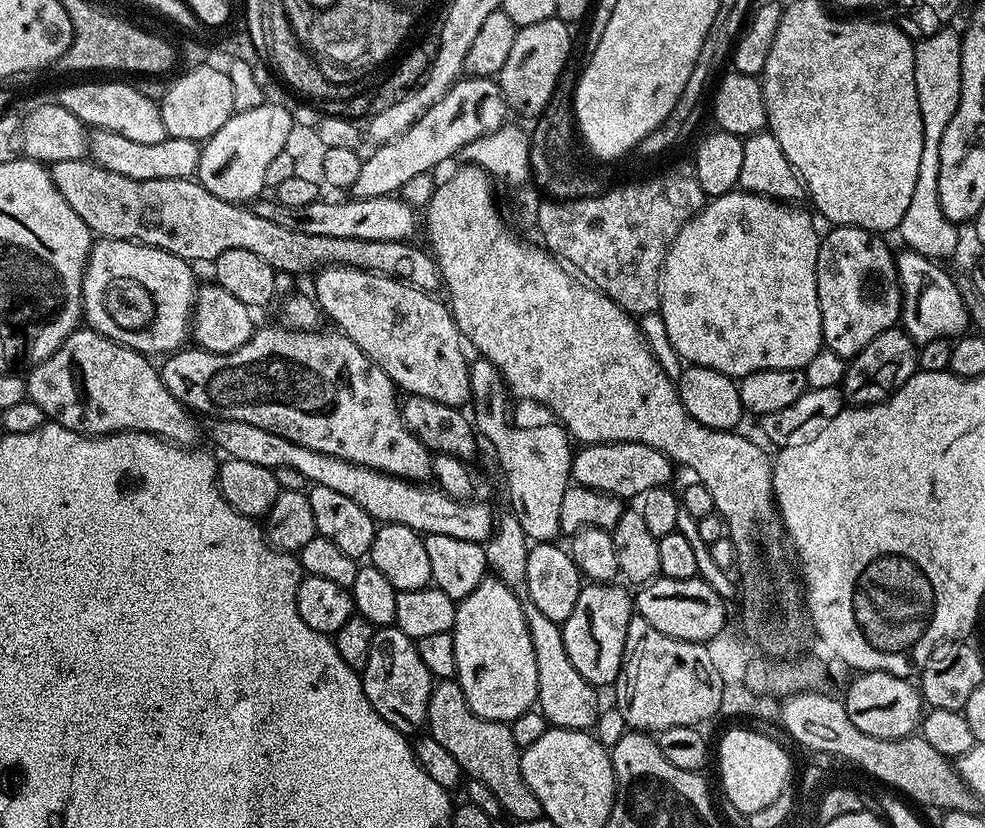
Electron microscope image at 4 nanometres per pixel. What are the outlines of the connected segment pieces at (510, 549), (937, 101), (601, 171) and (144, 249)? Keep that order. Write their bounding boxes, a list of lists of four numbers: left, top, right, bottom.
[[484,514,600,732],[898,26,962,262],[529,66,613,200],[82,239,198,354]]

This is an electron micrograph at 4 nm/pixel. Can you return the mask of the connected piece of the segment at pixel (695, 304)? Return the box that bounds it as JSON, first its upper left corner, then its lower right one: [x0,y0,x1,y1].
[658,190,824,378]

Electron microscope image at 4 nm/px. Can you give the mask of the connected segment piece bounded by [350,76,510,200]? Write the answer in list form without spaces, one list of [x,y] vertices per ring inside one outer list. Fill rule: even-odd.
[[[468,76],[461,78],[452,85],[452,88],[434,106],[430,106],[420,115],[411,126],[409,126],[401,136],[395,136],[385,144],[376,144],[373,152],[366,156],[358,170],[358,178],[352,183],[350,189],[351,195],[355,199],[378,198],[379,196],[390,196],[399,193],[402,186],[406,186],[409,178],[415,178],[416,175],[423,172],[431,173],[432,168],[439,166],[443,160],[459,157],[460,151],[468,143],[475,139],[482,138],[484,135],[490,135],[506,124],[509,119],[510,109],[508,103],[504,101],[504,95],[500,89],[499,83],[495,79],[487,76]]]

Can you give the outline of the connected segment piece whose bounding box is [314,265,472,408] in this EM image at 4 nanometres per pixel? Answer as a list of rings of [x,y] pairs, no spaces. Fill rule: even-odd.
[[[340,265],[321,269],[314,279],[314,298],[320,310],[327,317],[329,315],[336,322],[335,327],[347,334],[401,391],[452,407],[460,408],[471,401],[468,357],[466,358],[462,350],[464,344],[451,309],[442,300],[438,301],[438,298],[429,292],[388,279],[384,275]]]

